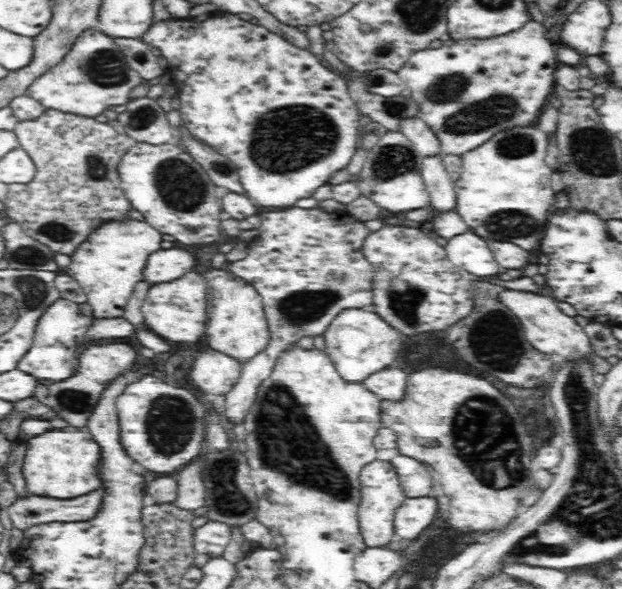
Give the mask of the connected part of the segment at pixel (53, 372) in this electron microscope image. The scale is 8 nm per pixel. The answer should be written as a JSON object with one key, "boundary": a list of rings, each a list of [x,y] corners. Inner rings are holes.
{"boundary":[[[58,299],[41,315],[36,324],[31,348],[19,360],[16,368],[37,380],[47,379],[52,380],[53,383],[65,381],[71,377],[73,368],[76,366],[77,345],[84,342],[85,333],[91,325],[92,317],[81,314],[75,302]]]}

